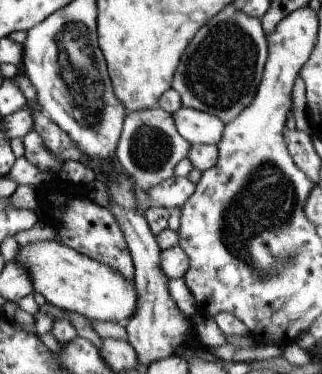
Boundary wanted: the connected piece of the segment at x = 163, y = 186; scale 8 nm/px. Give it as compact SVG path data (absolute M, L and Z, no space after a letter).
M172 176L148 191L154 204L168 208L182 207L192 197L196 186L187 177Z

